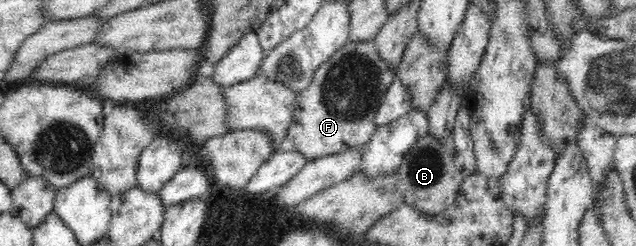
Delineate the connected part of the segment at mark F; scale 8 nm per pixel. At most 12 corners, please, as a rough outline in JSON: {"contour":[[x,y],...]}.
{"contour":[[348,41],[297,94],[309,161],[366,146],[394,77]]}

